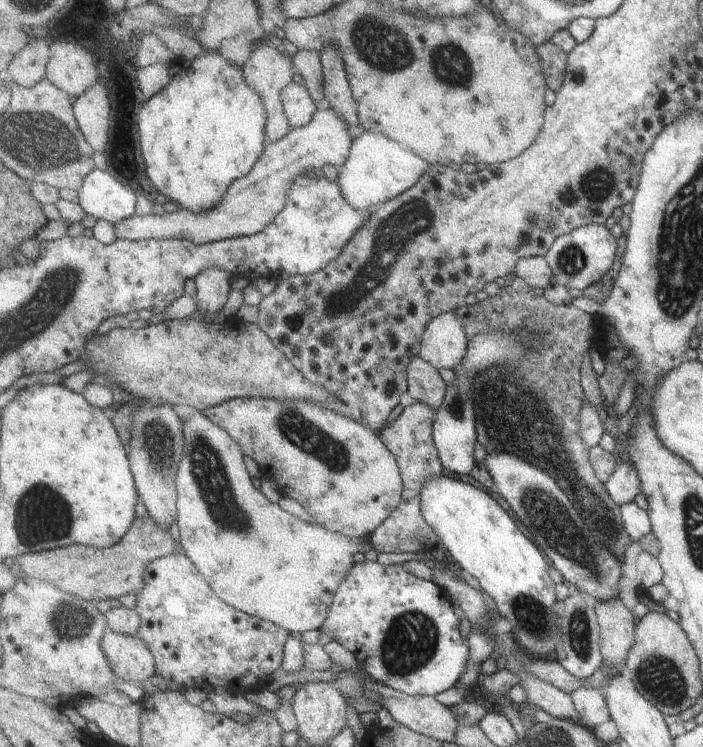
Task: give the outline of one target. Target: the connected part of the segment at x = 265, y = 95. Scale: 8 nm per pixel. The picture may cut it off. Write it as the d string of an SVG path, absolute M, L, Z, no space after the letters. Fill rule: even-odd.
M262 41L261 46L254 49L249 62L243 67L243 75L246 77L247 84L251 84L251 88L255 88L265 102L268 115L267 141L270 143L286 138L293 130L285 116L281 92L293 82L293 76L296 73L293 57L287 52L282 54L279 50L275 50L275 46L267 41Z

